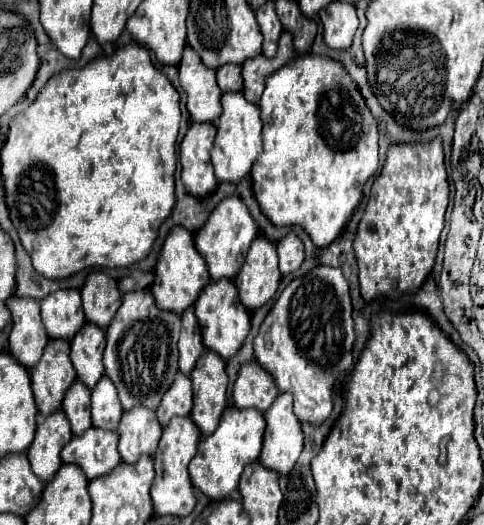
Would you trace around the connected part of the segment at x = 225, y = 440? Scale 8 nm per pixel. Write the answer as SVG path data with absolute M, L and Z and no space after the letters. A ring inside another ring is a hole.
M226 408L216 432L200 440L198 454L192 458L190 464L192 484L198 490L202 490L210 500L224 500L224 496L232 496L232 492L238 490L238 482L244 472L244 466L260 458L264 428L266 428L266 420L262 412L256 412L254 408L244 408L244 410Z

